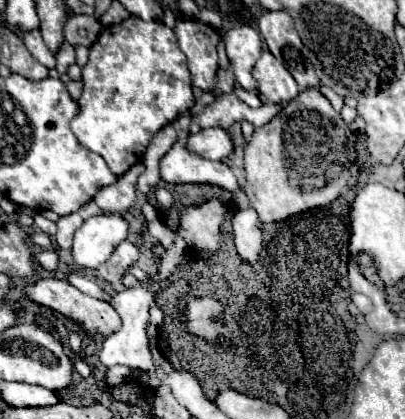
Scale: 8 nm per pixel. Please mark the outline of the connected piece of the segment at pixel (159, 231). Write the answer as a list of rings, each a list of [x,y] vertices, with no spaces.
[[[153,221],[153,223],[147,223],[147,233],[153,235],[163,247],[171,247],[175,243],[175,231],[169,229],[163,221]]]

